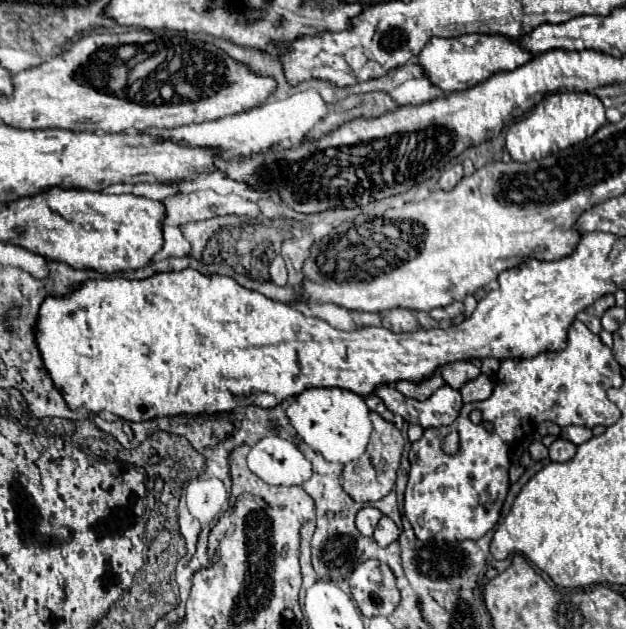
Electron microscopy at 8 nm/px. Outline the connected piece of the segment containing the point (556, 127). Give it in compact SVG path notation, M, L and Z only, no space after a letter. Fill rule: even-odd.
M552 93L542 99L526 119L512 123L506 131L506 149L518 163L542 159L550 153L562 151L576 143L582 143L594 135L606 123L604 105L596 95L590 93Z

